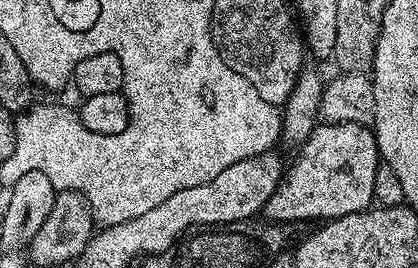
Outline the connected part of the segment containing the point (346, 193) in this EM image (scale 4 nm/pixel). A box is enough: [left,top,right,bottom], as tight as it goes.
[263,123,379,223]

